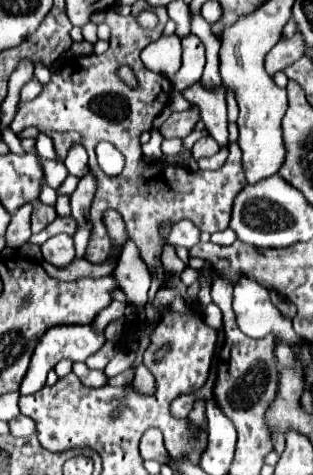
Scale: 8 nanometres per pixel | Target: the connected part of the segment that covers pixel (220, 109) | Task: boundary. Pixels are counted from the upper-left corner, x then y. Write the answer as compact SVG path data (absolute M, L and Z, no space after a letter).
M199 82L185 90L183 96L189 102L195 102L197 108L201 110L205 128L209 132L209 136L213 136L217 140L217 144L221 148L227 146L227 104L225 104L225 88L215 88L215 90L205 90Z

